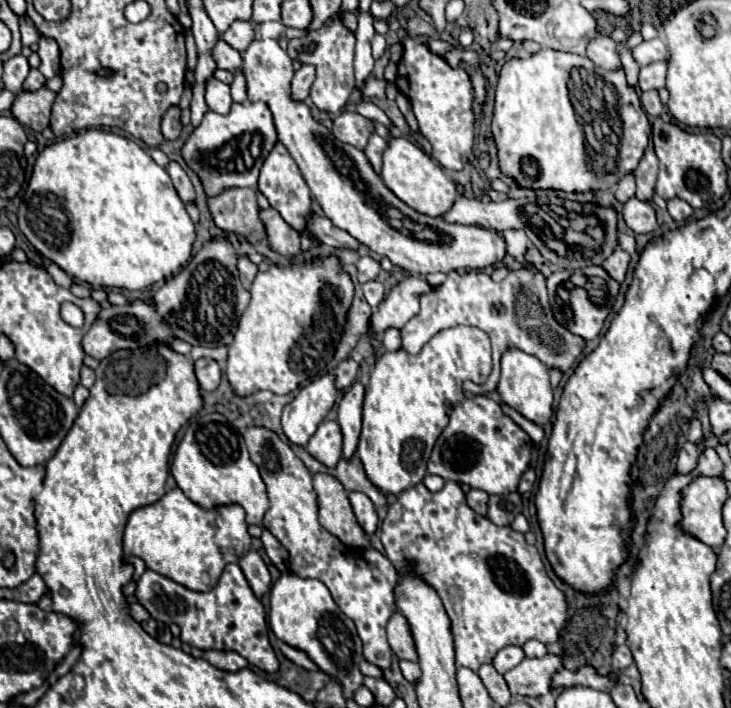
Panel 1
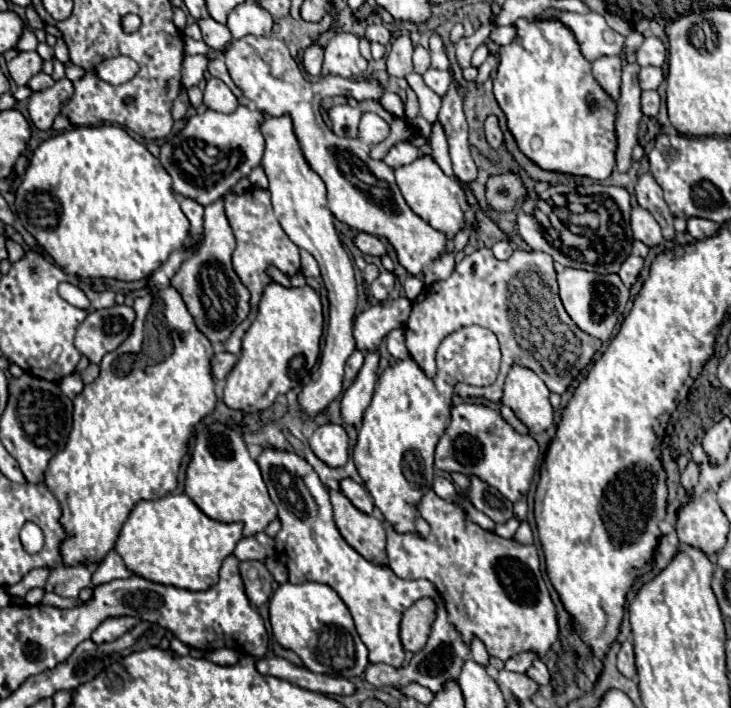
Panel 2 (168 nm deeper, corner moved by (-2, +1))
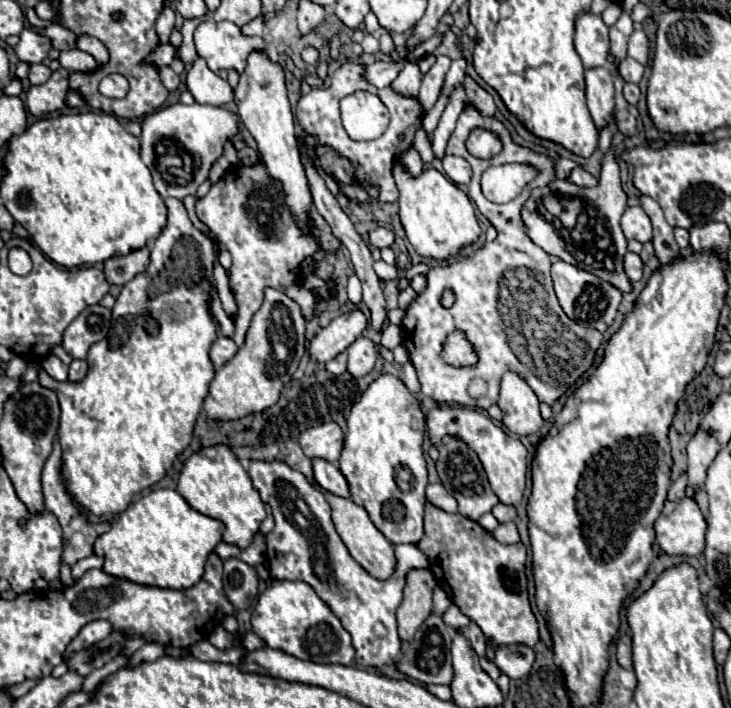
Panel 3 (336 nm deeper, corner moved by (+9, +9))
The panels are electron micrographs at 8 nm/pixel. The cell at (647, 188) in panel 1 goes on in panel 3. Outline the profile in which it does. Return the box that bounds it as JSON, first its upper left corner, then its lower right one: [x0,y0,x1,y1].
[641,196,681,264]

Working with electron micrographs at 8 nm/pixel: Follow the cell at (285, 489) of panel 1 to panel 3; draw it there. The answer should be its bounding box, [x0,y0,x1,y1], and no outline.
[247,462,427,668]

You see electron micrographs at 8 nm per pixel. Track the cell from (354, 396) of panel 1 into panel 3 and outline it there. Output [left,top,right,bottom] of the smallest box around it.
[347,336,377,376]

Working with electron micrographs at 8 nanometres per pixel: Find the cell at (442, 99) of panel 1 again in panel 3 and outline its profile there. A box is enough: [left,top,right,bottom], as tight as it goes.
[443,156,471,184]

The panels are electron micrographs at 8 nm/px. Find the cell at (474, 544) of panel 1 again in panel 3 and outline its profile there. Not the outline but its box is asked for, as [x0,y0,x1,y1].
[419,504,539,646]

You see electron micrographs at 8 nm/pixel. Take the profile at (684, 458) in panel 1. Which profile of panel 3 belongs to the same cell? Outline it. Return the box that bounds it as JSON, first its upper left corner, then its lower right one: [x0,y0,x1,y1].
[669,474,685,500]

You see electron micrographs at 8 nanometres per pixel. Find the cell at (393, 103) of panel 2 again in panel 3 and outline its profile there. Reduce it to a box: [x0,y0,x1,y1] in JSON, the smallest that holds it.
[393,62,421,96]

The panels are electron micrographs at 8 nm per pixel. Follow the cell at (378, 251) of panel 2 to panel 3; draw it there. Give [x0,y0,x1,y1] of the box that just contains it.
[369,228,395,248]

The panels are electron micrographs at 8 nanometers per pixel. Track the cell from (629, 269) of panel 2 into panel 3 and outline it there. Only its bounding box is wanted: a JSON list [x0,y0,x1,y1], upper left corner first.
[625,252,643,282]

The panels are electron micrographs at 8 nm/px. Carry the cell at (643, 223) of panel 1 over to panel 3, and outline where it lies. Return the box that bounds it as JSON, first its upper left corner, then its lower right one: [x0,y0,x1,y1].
[621,206,653,244]

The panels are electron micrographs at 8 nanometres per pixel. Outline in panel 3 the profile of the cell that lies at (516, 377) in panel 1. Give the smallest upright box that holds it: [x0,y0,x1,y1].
[497,372,543,436]

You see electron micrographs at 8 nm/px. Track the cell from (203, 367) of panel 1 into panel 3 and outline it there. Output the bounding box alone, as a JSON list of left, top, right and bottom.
[209,336,237,368]

